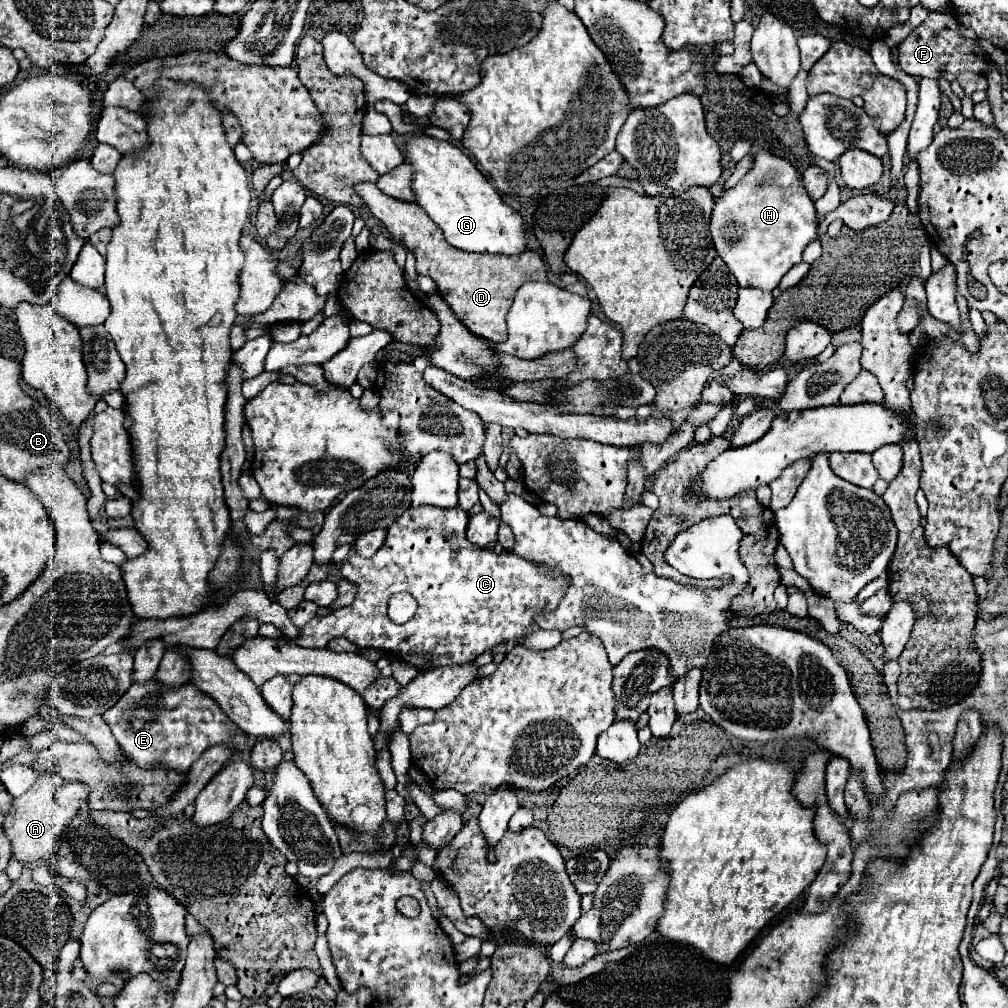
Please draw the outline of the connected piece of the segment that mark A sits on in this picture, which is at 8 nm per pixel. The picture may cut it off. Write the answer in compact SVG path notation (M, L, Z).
M38 771L36 783L14 801L14 815L6 815L2 829L12 841L12 851L22 863L36 861L50 853L56 845L56 839L62 835L66 825L74 819L80 809L86 809L88 787L78 781L66 781L58 773Z

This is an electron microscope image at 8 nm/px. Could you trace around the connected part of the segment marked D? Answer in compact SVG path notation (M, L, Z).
M362 181L354 185L354 191L370 213L384 223L386 231L404 247L412 249L416 255L418 275L428 275L438 285L438 293L448 301L456 317L478 337L484 337L492 343L506 341L506 313L512 305L516 289L524 281L546 281L546 267L540 255L532 249L522 251L520 255L488 255L488 253L468 253L448 245L440 227L416 205L384 195L374 183Z

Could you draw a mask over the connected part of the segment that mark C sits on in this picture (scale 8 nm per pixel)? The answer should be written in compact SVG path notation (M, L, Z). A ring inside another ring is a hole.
M424 505L424 509L408 509L408 513L398 517L388 527L386 543L380 553L376 553L376 557L366 559L360 555L348 555L348 559L342 563L340 573L346 573L346 579L358 585L358 595L354 603L344 609L332 611L328 617L314 617L302 627L298 637L286 641L298 647L324 649L332 639L342 635L358 647L362 645L394 651L420 671L442 665L462 665L464 661L472 661L484 651L494 649L504 641L520 641L532 631L538 615L548 615L556 611L570 581L568 577L562 577L556 569L552 573L550 567L532 563L512 551L494 553L492 549L468 543L464 537L466 523L468 513L458 507L428 509ZM402 591L412 593L412 597L418 601L418 611L416 617L412 617L408 623L396 625L388 617L386 607L390 597Z

